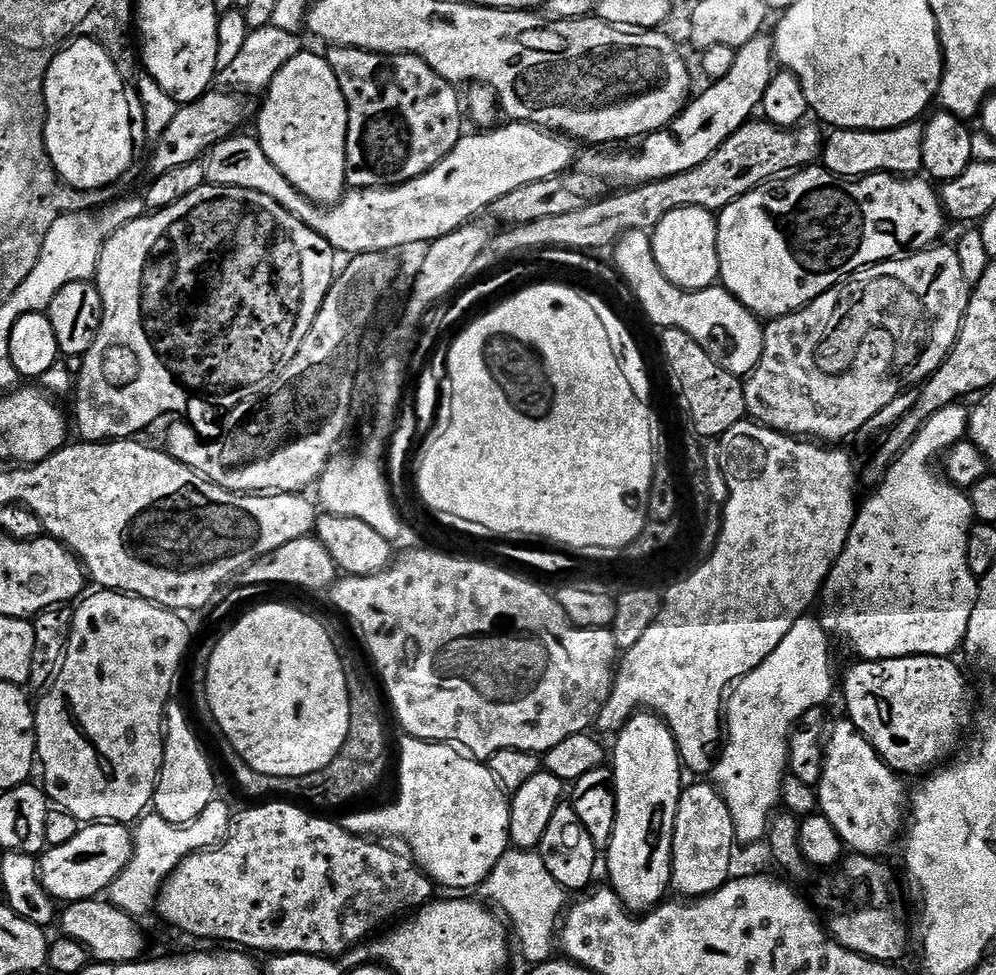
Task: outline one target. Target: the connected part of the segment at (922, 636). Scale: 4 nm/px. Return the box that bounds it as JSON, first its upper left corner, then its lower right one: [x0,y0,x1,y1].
[819,403,980,661]

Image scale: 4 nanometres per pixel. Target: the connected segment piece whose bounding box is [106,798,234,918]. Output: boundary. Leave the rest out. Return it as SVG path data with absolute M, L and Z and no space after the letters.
M223 798L212 800L210 806L206 806L206 810L202 810L202 814L198 814L198 818L189 824L166 822L166 818L155 814L141 816L134 828L132 857L122 874L118 874L118 878L114 878L108 887L108 903L137 918L143 918L148 911L151 913L155 909L156 899L160 897L160 891L172 879L183 860L195 852L220 847L231 833L233 819L234 808Z

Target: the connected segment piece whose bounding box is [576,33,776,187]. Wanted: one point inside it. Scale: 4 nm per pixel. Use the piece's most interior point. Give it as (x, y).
(708, 121)

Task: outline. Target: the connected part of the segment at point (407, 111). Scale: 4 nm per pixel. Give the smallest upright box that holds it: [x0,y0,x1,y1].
[326,47,462,189]

